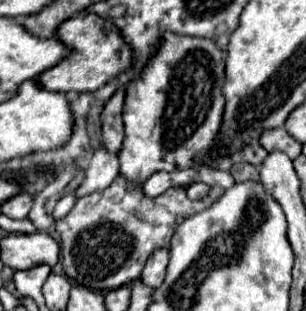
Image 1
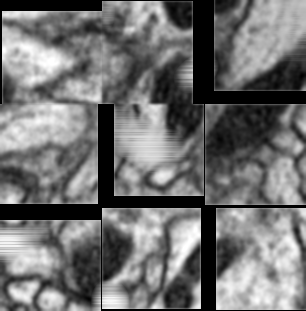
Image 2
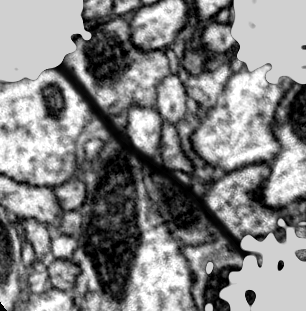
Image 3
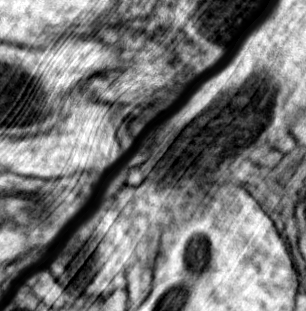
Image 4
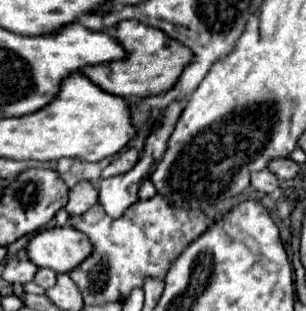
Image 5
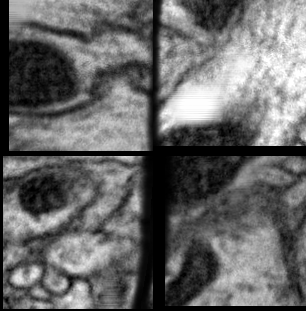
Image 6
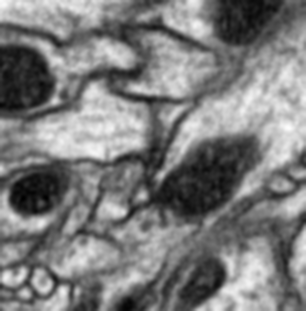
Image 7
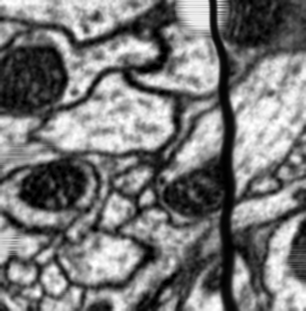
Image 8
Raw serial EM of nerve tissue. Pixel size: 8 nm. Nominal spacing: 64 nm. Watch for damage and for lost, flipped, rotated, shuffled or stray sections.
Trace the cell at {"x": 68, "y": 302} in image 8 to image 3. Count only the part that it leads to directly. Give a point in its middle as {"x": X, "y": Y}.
{"x": 97, "y": 6}

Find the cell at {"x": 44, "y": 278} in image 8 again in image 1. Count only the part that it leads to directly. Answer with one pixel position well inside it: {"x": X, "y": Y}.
{"x": 57, "y": 290}

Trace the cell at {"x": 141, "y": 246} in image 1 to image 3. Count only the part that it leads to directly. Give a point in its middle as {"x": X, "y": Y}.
{"x": 108, "y": 74}

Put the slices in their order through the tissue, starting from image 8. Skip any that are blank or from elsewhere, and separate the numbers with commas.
8, 7, 6, 5, 4, 3, 2, 1

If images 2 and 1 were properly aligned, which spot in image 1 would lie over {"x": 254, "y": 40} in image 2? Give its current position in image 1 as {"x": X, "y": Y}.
{"x": 246, "y": 51}

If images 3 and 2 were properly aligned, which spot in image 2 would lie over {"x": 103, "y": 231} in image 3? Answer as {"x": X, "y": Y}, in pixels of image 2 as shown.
{"x": 254, "y": 130}

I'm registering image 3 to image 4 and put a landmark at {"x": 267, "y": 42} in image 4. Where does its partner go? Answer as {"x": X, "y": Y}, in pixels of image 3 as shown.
{"x": 133, "y": 310}

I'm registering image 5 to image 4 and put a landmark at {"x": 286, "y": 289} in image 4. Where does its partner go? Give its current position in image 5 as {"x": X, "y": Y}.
{"x": 284, "y": 299}

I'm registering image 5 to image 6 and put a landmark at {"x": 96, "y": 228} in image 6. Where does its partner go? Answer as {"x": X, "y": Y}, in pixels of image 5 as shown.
{"x": 76, "y": 226}

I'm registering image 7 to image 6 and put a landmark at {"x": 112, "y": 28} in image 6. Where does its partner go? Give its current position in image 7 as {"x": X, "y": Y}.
{"x": 83, "y": 31}

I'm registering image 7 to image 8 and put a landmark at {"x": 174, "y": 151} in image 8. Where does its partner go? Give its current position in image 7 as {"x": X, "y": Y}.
{"x": 164, "y": 151}

